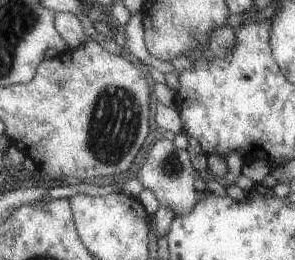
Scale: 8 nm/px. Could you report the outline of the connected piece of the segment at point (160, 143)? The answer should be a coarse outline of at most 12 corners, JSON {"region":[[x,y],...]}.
{"region":[[157,140],[133,176],[174,216],[196,204],[186,149]]}

